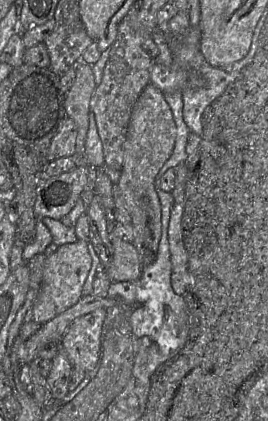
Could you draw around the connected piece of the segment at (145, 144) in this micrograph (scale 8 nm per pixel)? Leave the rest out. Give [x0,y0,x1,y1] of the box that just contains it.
[115,83,176,265]

